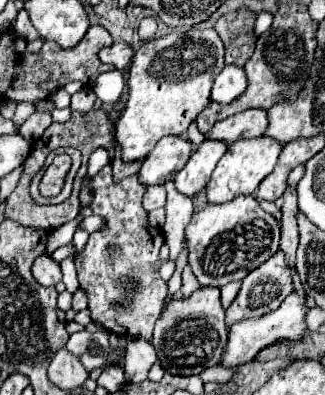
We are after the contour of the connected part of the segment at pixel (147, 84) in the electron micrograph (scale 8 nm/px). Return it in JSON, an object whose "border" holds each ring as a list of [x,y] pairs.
{"border":[[[188,29],[182,35],[170,33],[160,39],[152,39],[140,45],[134,53],[130,75],[128,75],[128,101],[124,113],[116,121],[116,143],[122,147],[122,161],[142,161],[154,145],[166,135],[182,135],[188,125],[206,109],[210,103],[210,89],[214,77],[224,69],[224,45],[214,29]]]}

